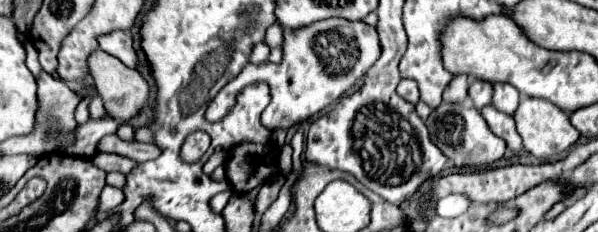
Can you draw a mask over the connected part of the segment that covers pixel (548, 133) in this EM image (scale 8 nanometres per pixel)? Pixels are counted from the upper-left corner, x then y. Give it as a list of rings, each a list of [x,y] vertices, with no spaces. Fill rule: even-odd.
[[[522,97],[514,113],[514,121],[516,121],[516,129],[524,141],[526,151],[530,151],[536,157],[552,157],[552,155],[564,153],[580,139],[580,133],[570,125],[568,115],[544,99]]]

